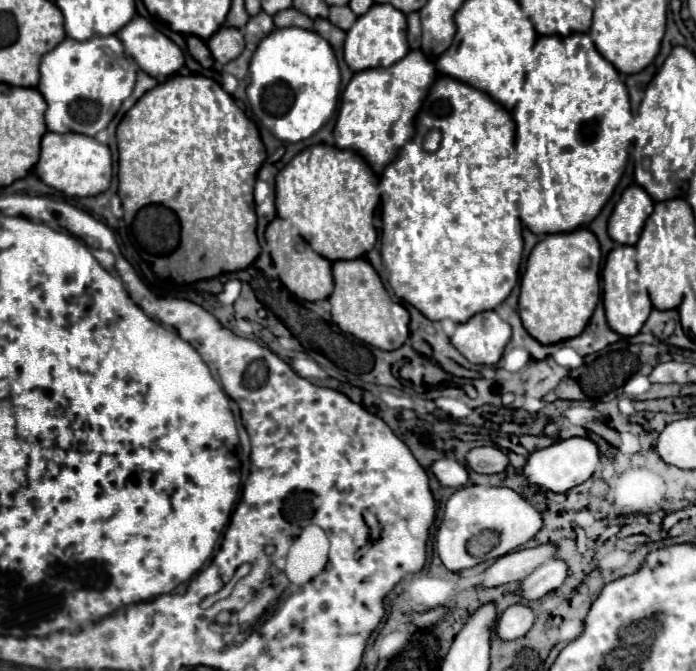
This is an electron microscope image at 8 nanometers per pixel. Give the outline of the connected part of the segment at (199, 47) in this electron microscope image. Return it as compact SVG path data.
M190 36L188 38L188 52L192 54L192 58L202 66L202 68L212 68L214 66L214 60L212 60L212 54L208 52L206 44L196 38L196 36Z

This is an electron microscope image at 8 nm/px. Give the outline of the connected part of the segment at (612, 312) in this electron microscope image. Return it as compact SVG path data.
M616 246L607 255L604 270L602 270L602 290L604 290L604 309L608 326L618 332L620 336L636 336L646 322L648 314L652 312L652 302L648 298L648 292L640 292L638 282L632 278L632 272L636 272L636 258L634 258L634 246Z

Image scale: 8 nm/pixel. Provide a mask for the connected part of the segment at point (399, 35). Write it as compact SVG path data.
M374 4L364 16L360 16L354 26L346 32L344 42L344 58L352 72L378 68L378 66L392 66L394 62L402 60L408 54L408 40L406 40L406 16L392 8L390 4Z

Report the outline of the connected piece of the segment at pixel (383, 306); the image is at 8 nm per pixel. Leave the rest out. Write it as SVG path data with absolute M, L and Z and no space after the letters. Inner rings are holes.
M356 258L356 260L340 260L332 264L332 274L334 274L334 292L330 294L330 304L332 304L332 320L334 324L346 332L356 336L358 340L376 346L380 350L396 350L400 348L402 336L398 334L394 322L392 322L392 300L376 274L376 270L370 266L368 260Z

